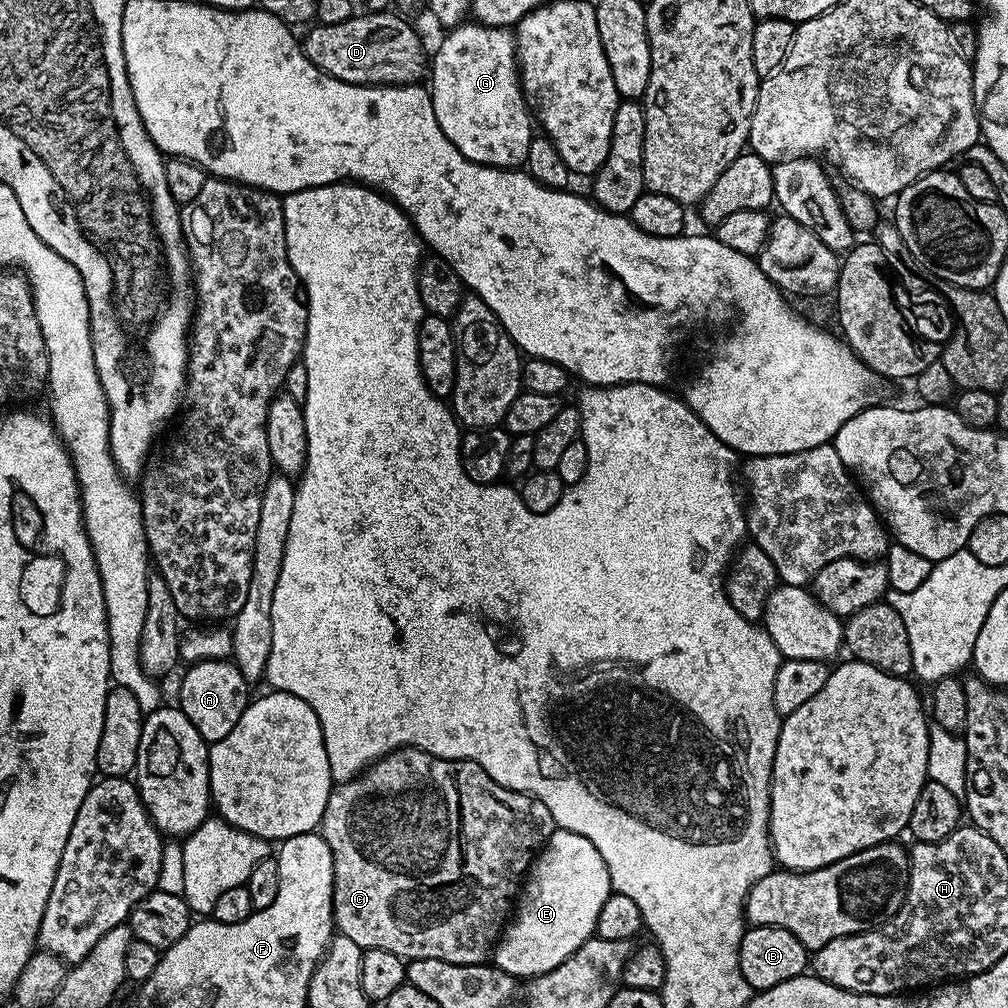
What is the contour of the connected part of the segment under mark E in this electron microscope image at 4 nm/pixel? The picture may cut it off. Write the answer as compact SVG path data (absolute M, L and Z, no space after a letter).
M557 828L526 873L514 915L494 945L495 967L517 978L531 978L562 966L582 942L596 936L598 914L612 893L606 862L594 850L594 842Z

